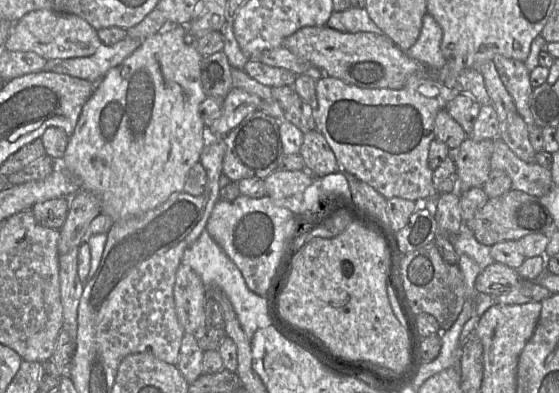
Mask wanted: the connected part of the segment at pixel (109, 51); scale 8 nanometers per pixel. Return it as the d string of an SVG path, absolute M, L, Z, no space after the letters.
M127 36L112 46L101 44L89 57L47 61L43 71L66 74L97 84L110 69L120 65L141 43L142 40Z

